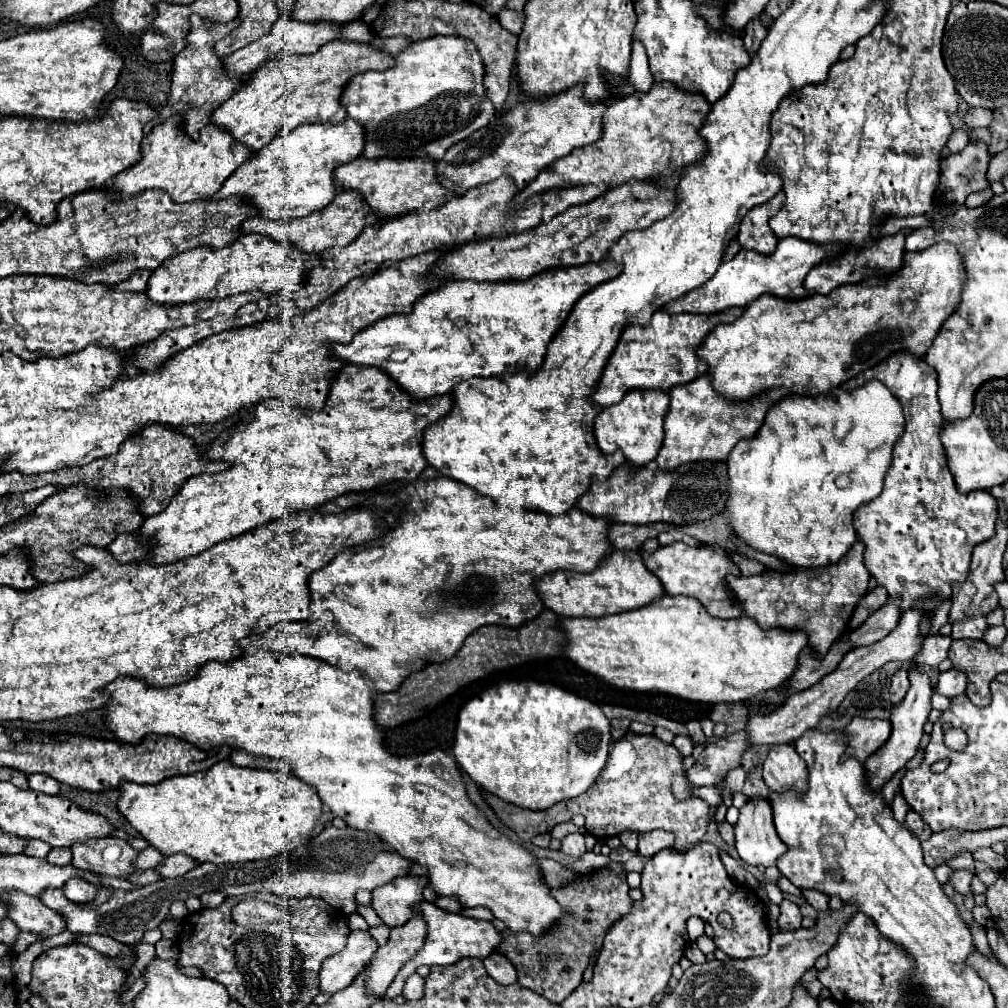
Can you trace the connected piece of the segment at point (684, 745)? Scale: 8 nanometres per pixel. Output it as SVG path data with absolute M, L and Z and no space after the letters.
M678 735L676 739L674 739L674 743L672 743L684 757L688 757L688 755L692 755L692 747L694 747L694 743L692 743L692 739L690 737L686 737L686 735Z

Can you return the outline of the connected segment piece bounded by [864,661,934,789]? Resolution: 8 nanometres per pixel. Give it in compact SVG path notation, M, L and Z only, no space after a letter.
M912 661L912 667L908 669L908 675L910 675L910 689L908 689L906 697L902 699L902 703L892 707L892 717L890 717L892 735L890 735L890 739L874 755L870 755L864 763L868 779L870 779L870 787L876 787L876 789L880 789L898 769L902 769L914 757L914 753L918 749L918 743L924 735L922 727L928 721L928 715L932 711L930 699L932 699L934 687L932 687L926 671L916 661Z

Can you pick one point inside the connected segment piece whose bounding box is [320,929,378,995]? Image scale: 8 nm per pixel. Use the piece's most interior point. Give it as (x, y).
(338, 971)

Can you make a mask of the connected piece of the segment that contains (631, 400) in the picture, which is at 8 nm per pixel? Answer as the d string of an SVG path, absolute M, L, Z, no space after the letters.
M630 391L630 395L624 395L624 399L614 407L604 407L594 421L594 437L600 451L606 455L622 451L634 467L650 463L662 445L662 421L668 401L668 393L664 391Z

